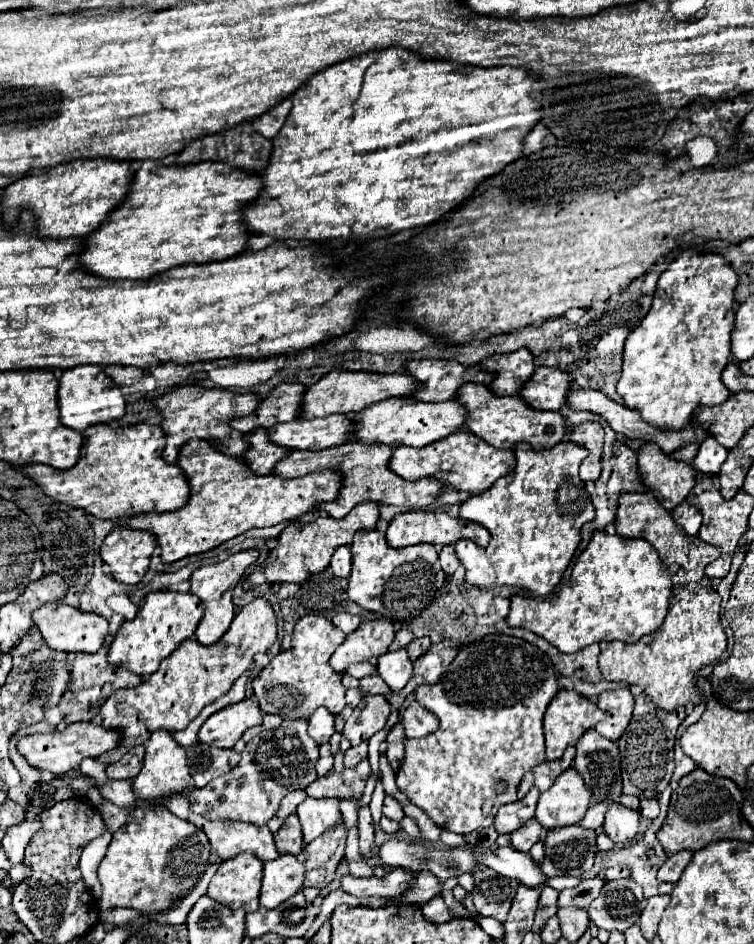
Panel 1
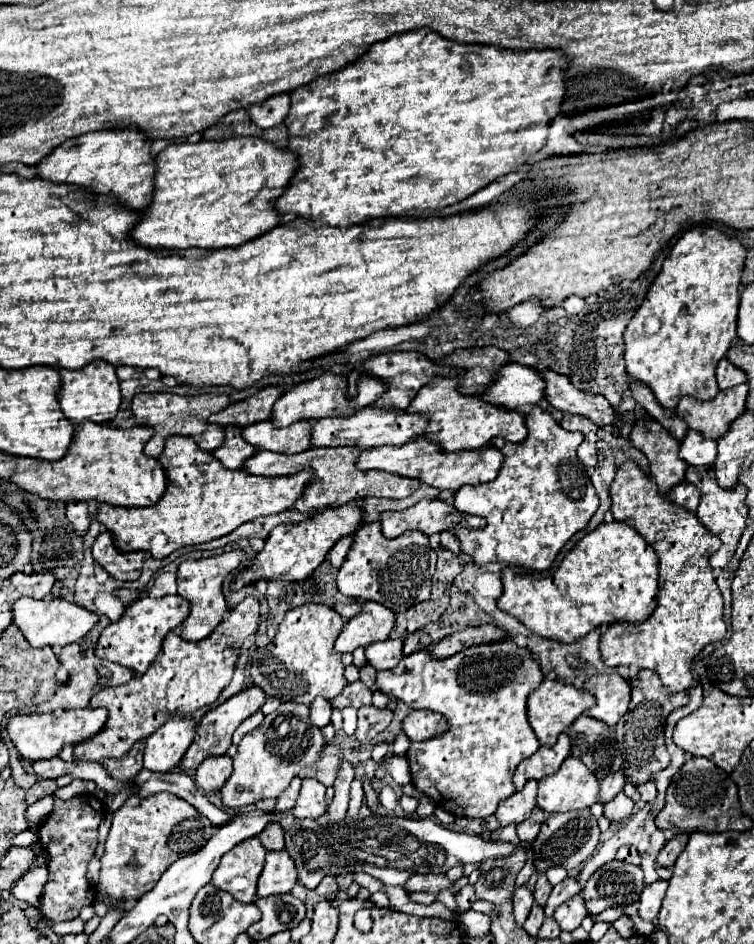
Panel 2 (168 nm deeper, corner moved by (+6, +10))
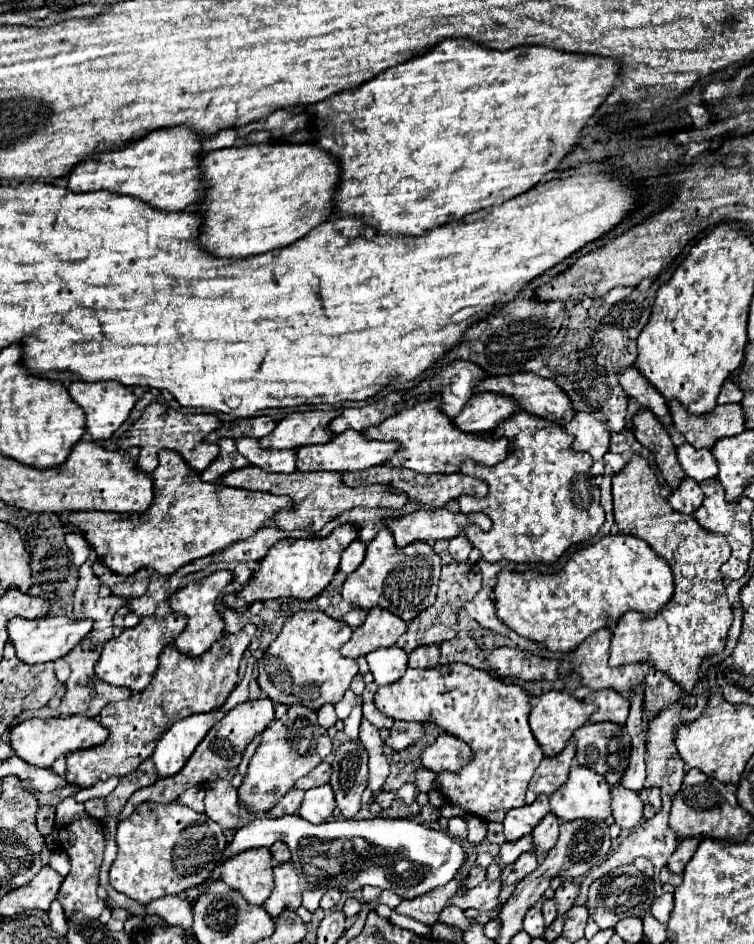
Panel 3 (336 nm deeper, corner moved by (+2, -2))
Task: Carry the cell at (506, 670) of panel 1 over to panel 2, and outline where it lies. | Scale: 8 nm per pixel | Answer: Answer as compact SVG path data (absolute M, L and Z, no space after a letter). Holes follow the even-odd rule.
M513 640L495 644L471 646L449 658L433 658L429 652L419 650L411 656L403 656L393 670L377 672L375 686L389 698L397 698L413 710L433 710L449 720L449 734L433 738L429 742L411 742L407 760L411 766L413 784L437 806L455 816L483 818L495 814L501 800L515 794L513 772L517 764L539 750L539 740L527 720L527 696L543 682L539 666L527 648L517 646Z

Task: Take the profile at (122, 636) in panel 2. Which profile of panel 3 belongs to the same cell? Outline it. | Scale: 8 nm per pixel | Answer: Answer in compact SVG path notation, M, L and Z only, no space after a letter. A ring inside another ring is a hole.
M173 612L165 618L155 618L155 616L147 616L141 618L141 622L133 628L123 628L123 632L117 638L111 638L109 642L105 642L103 652L99 662L95 664L95 674L113 684L113 686L125 686L133 692L141 692L151 678L157 672L157 662L159 662L159 654L167 644L173 644L175 638L185 630L185 616Z

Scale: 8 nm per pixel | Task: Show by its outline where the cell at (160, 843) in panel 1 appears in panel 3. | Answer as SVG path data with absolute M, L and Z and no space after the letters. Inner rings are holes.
M147 802L147 804L139 804L127 820L119 822L117 846L119 846L119 854L109 870L109 884L117 892L133 898L135 902L149 904L169 894L181 894L183 890L189 890L199 882L203 882L205 878L209 878L215 864L223 858L223 850L227 842L225 842L223 828L217 822L211 822L211 818L207 818L205 814L199 814L179 802L173 802L173 804Z

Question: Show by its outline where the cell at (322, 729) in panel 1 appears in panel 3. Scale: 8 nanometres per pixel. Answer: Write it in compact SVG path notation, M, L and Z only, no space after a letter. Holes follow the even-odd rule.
M325 704L325 706L317 712L317 716L319 716L319 724L321 724L323 728L331 728L331 726L337 722L337 716L335 716L335 710L333 710L331 704Z

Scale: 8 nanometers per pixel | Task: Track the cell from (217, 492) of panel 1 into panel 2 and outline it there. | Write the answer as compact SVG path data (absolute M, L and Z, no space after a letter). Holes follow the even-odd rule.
M183 436L165 438L159 462L167 470L167 490L157 504L147 508L99 504L97 508L97 522L113 534L113 542L121 552L149 552L161 560L177 548L221 538L245 522L291 508L311 478L311 470L281 478L253 476L241 468L227 470L209 452L199 450L195 442Z

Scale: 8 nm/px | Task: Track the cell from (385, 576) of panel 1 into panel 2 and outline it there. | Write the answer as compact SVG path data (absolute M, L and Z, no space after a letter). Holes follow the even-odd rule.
M379 522L363 524L355 532L355 546L351 548L351 554L339 568L337 588L343 596L379 602L397 614L431 596L435 560L437 554L429 546L429 538L423 532L411 530L393 540L387 540L379 530Z

